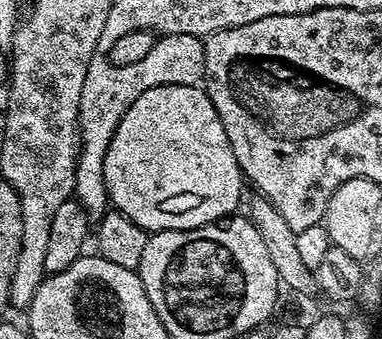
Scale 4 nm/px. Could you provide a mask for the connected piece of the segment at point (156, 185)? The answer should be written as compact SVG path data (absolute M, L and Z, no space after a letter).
M201 85L161 86L160 88L148 88L148 92L144 92L140 96L140 100L136 100L136 104L132 104L132 108L128 108L128 112L124 112L120 124L114 127L112 144L108 144L108 152L104 156L104 184L106 185L106 197L109 205L124 216L128 216L128 220L135 222L141 230L147 232L191 230L192 228L207 226L209 222L221 223L237 211L234 209L237 208L238 201L242 198L244 175L242 169L238 167L236 156L232 152L232 144L228 144L228 132L224 132L224 124L205 89Z

